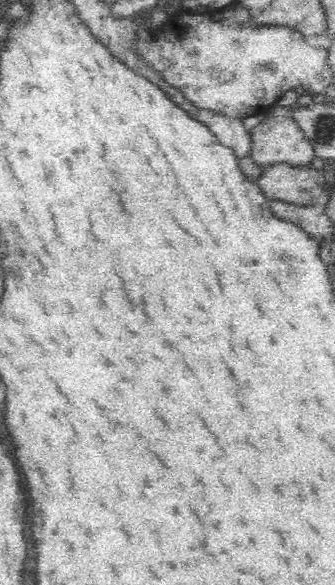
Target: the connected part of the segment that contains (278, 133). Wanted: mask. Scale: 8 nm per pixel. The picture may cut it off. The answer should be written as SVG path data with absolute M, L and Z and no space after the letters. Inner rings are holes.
M290 115L264 117L250 132L253 149L249 155L258 165L268 166L280 162L306 165L315 156L312 143Z

